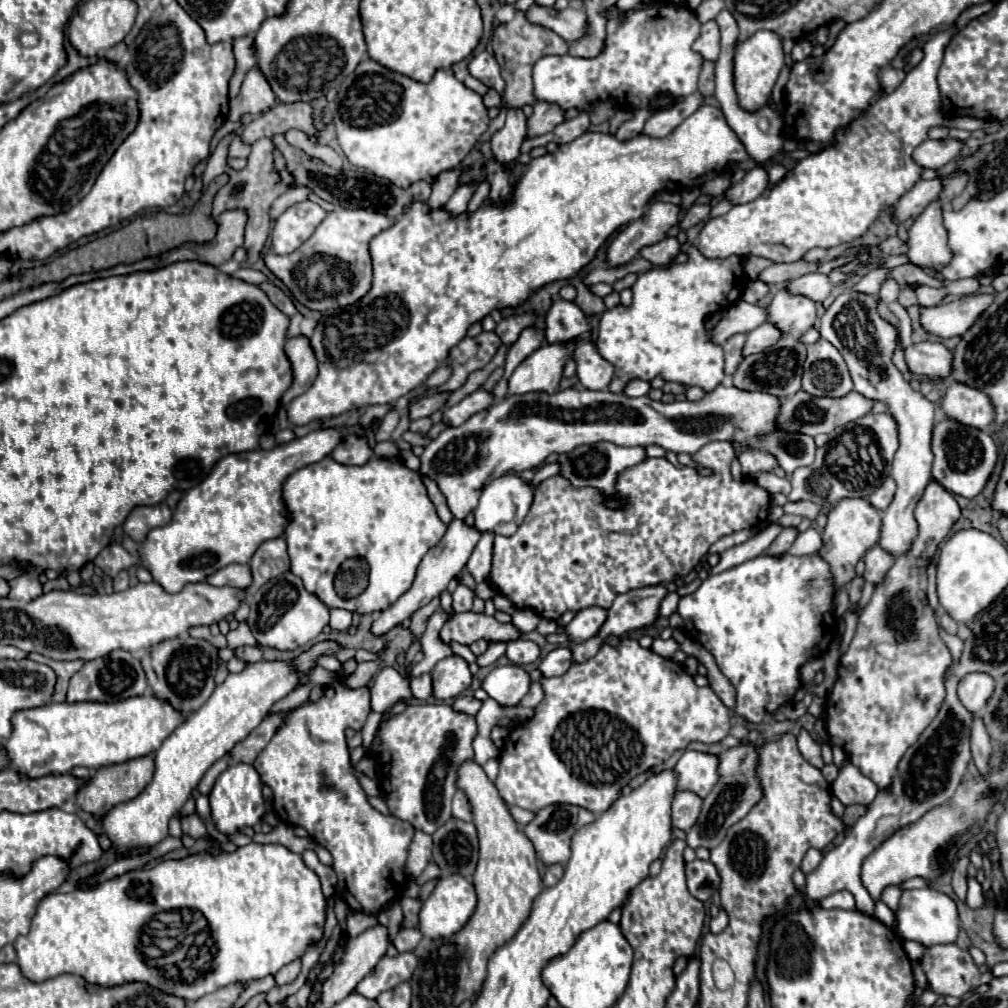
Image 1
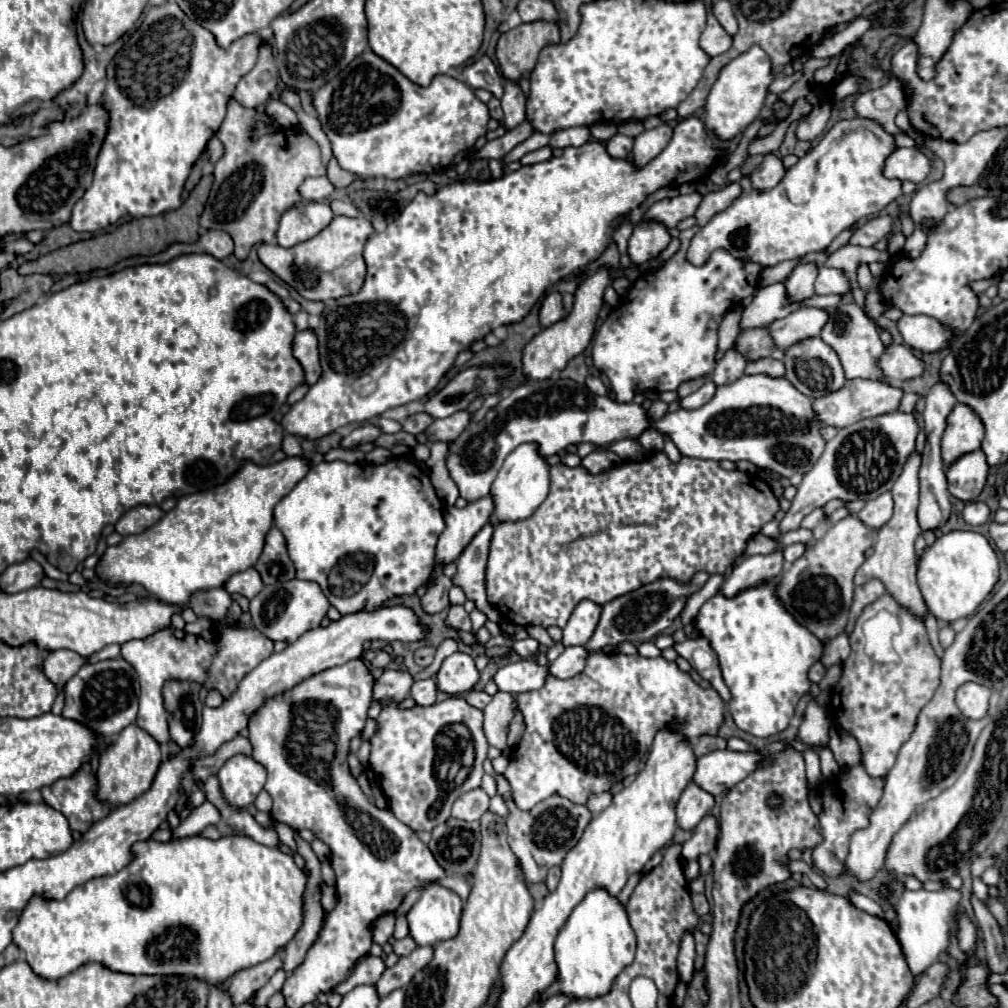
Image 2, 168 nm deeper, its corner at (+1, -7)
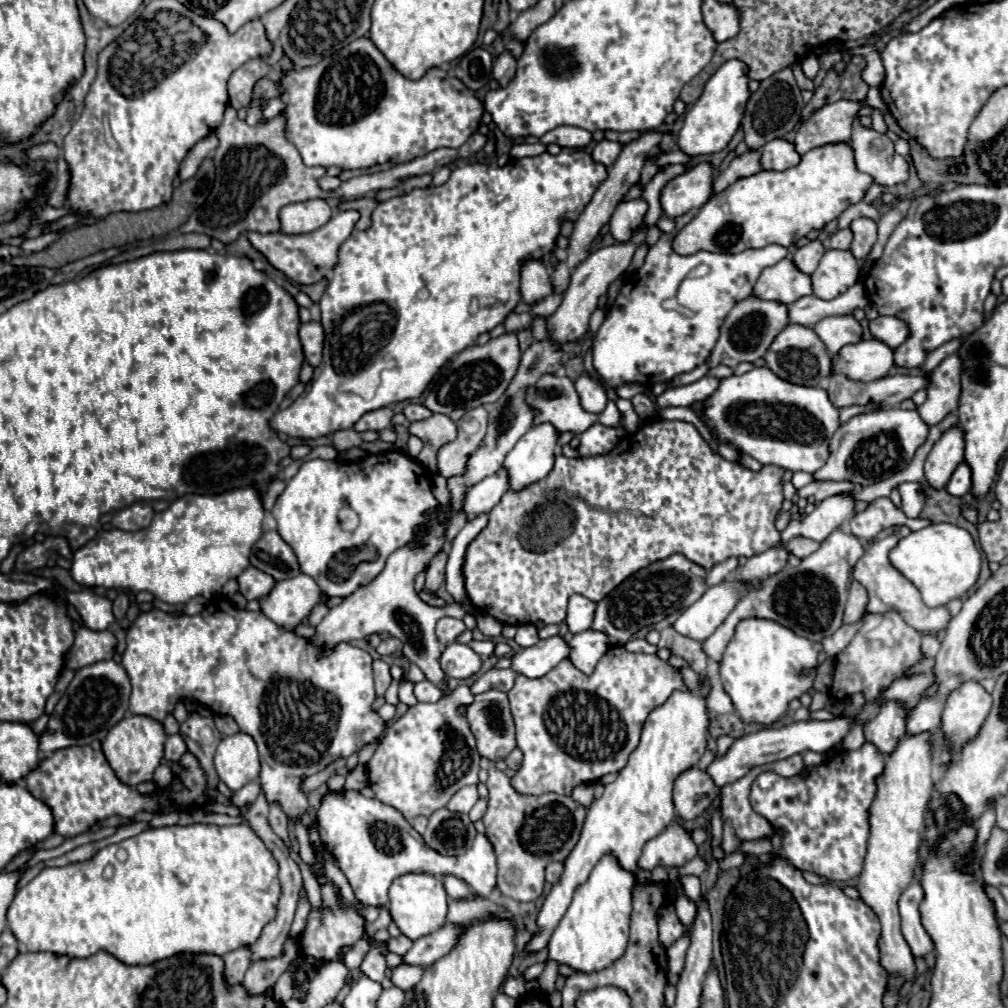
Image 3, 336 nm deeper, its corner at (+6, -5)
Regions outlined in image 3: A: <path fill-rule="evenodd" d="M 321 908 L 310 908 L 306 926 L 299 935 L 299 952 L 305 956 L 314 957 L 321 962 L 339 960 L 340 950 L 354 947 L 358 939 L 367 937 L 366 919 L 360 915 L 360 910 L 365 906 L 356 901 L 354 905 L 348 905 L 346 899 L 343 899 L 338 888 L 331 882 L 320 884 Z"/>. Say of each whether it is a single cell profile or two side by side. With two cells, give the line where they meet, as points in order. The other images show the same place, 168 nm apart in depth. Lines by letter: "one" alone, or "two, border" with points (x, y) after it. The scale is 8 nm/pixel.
A: one

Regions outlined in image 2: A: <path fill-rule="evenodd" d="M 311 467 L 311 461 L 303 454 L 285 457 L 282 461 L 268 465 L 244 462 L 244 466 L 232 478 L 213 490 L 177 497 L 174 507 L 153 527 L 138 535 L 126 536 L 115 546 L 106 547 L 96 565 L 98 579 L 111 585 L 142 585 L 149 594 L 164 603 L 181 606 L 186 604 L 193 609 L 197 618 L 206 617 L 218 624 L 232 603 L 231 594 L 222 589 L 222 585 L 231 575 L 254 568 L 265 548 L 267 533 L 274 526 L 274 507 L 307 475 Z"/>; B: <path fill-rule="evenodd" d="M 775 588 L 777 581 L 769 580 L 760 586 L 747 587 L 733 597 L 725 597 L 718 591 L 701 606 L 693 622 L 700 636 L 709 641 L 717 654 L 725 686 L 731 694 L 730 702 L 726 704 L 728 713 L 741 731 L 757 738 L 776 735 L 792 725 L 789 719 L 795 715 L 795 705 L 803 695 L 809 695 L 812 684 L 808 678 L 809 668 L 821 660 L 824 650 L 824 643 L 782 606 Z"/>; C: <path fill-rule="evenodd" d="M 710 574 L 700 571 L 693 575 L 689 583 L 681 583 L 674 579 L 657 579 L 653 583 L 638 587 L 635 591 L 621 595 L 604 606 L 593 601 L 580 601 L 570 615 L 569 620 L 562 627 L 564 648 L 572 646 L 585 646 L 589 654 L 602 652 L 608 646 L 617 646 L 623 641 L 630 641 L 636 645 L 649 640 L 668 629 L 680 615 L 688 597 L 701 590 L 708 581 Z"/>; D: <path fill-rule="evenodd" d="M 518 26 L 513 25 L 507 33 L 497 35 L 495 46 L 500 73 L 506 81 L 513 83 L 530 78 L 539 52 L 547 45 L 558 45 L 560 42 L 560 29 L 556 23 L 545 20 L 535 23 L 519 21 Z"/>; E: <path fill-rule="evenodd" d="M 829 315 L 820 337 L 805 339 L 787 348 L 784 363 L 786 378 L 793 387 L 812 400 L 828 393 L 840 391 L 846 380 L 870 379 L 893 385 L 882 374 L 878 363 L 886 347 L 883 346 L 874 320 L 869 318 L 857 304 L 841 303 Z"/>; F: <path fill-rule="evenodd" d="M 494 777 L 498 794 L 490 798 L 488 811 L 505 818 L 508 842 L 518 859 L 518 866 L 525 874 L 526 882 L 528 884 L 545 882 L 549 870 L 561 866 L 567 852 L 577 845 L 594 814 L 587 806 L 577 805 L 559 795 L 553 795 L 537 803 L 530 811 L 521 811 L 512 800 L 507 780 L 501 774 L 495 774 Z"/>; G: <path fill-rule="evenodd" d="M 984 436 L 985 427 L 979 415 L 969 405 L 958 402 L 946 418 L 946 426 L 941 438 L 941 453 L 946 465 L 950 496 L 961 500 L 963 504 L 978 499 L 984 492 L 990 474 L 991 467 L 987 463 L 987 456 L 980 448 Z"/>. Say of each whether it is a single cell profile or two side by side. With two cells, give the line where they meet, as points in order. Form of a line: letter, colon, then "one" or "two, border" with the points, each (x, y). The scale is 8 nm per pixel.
A: two, border (221, 587), (196, 591), (186, 604)
B: one
C: two, border (602, 606), (598, 623), (591, 636), (583, 645)
D: one
E: two, border (819, 338), (838, 356), (846, 379)
F: two, border (497, 794), (500, 794), (505, 799), (508, 809), (505, 818)
G: two, border (979, 448), (964, 452), (946, 466)

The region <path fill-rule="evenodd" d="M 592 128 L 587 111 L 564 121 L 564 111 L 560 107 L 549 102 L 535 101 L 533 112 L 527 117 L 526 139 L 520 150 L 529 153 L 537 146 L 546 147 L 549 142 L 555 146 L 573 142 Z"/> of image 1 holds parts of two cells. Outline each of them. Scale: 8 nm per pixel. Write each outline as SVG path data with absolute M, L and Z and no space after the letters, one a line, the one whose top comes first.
M535 101L531 116L527 117L526 139L534 139L551 132L564 121L564 111L549 102Z
M587 111L580 112L576 118L562 121L561 124L558 124L551 132L547 132L547 134L543 136L538 136L534 139L525 139L524 142L522 142L520 150L521 152L529 153L533 148L537 148L537 146L546 147L549 142L553 142L555 146L573 142L573 140L585 134L586 131L592 130L592 128Z

